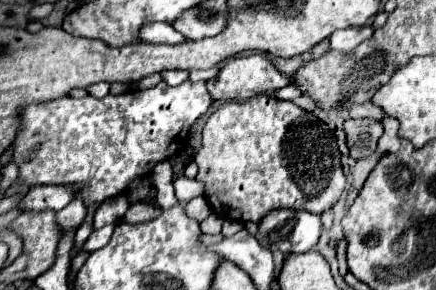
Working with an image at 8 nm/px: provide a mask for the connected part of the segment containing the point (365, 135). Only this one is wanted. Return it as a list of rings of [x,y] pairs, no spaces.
[[[346,120],[344,122],[344,132],[348,136],[348,146],[350,146],[350,156],[354,160],[368,158],[378,144],[378,138],[382,136],[384,128],[382,122],[378,120]]]

